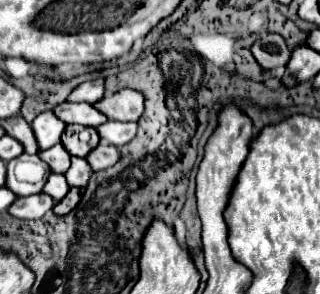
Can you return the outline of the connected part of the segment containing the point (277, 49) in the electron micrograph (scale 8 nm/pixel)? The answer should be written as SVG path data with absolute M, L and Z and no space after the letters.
M268 32L264 34L254 46L250 48L254 58L262 68L276 68L276 66L286 66L290 60L290 50L286 46L286 40L280 34Z

